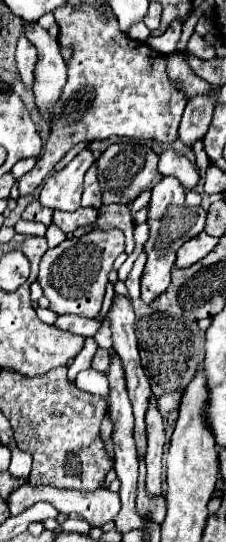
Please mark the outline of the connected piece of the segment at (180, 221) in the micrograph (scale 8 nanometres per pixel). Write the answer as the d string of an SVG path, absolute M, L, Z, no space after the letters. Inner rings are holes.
M165 177L157 187L151 191L151 201L147 205L147 225L149 225L149 239L145 243L147 265L141 275L141 299L153 301L163 289L171 283L171 269L175 265L175 253L185 243L187 237L195 237L201 233L205 225L205 209L185 205L185 191L177 179Z

